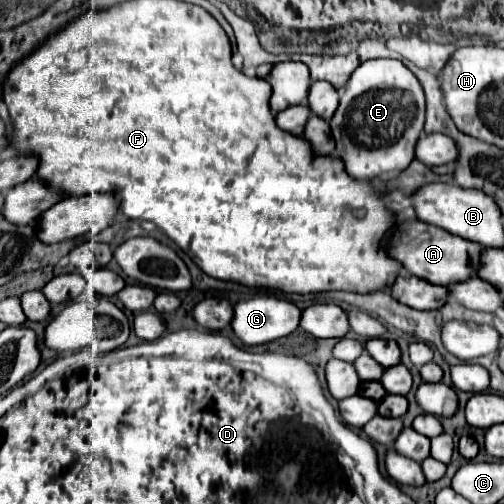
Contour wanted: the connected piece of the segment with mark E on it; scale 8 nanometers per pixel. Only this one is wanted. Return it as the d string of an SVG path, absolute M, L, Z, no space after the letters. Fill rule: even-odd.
M373 59L361 63L331 117L335 155L357 181L373 181L383 173L403 171L413 161L413 147L425 123L425 97L417 77L397 59Z

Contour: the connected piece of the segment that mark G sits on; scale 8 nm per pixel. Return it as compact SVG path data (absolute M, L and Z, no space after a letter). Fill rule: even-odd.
M259 295L259 297L235 303L231 329L235 337L241 339L245 345L263 345L263 343L269 343L293 333L299 325L299 317L301 317L301 311L293 303L271 297L271 295Z

